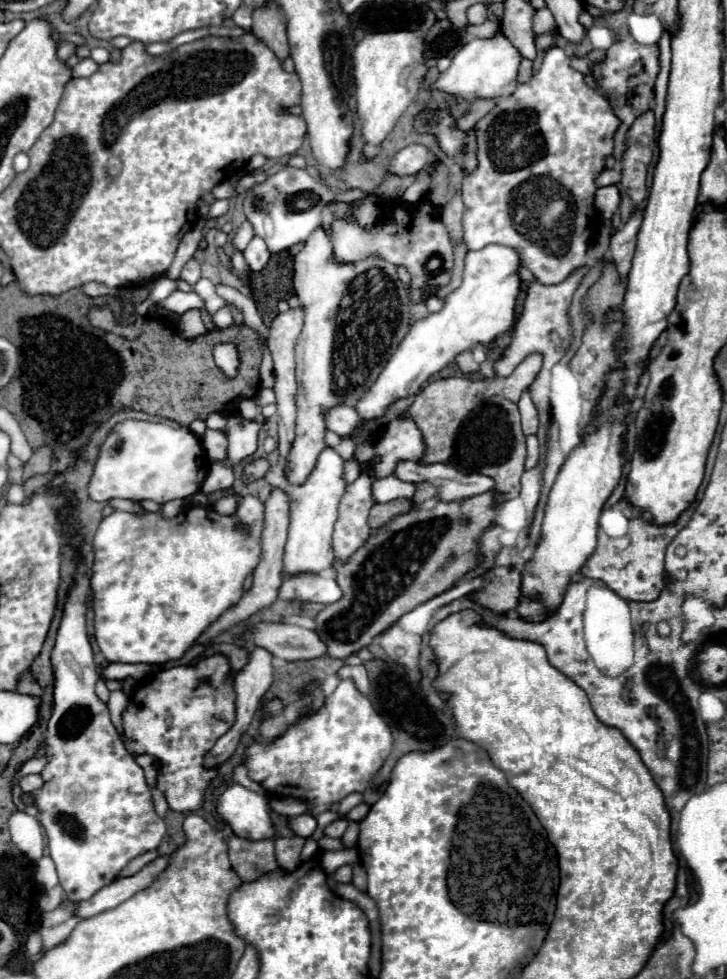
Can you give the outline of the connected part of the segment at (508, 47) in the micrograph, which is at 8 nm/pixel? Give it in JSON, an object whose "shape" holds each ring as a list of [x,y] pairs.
{"shape":[[[498,32],[496,38],[490,40],[470,40],[464,44],[458,54],[452,58],[452,64],[448,70],[440,72],[434,84],[428,86],[428,90],[444,92],[456,100],[486,100],[486,98],[500,98],[508,96],[516,90],[516,74],[520,66],[520,52],[510,44],[510,40]]]}

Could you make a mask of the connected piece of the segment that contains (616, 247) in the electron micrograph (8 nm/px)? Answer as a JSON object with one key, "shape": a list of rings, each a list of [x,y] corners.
{"shape":[[[646,202],[636,210],[636,216],[630,218],[624,224],[624,228],[616,230],[610,238],[610,256],[616,260],[616,266],[618,266],[622,276],[626,276],[630,270],[630,262],[632,262],[634,246],[636,246],[636,234],[638,234],[638,228],[642,224],[644,206],[646,206]]]}

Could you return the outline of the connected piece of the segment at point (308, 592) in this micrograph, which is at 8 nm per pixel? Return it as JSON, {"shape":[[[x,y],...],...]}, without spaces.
{"shape":[[[282,574],[278,598],[288,602],[322,602],[332,604],[342,598],[334,576],[326,574]]]}

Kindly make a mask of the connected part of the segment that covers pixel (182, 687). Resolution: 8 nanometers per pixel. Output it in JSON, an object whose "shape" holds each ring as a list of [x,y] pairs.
{"shape":[[[210,656],[196,666],[178,666],[156,672],[124,710],[124,744],[132,756],[150,754],[164,766],[158,774],[158,790],[166,796],[172,810],[190,812],[202,806],[204,790],[216,770],[202,766],[204,754],[234,724],[234,690],[226,656]]]}

